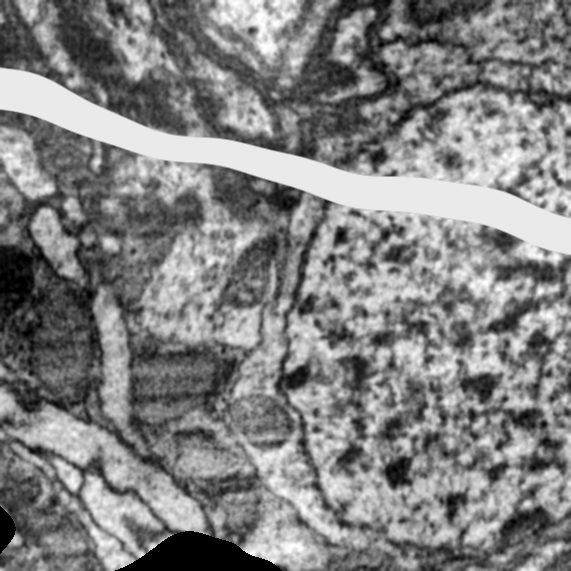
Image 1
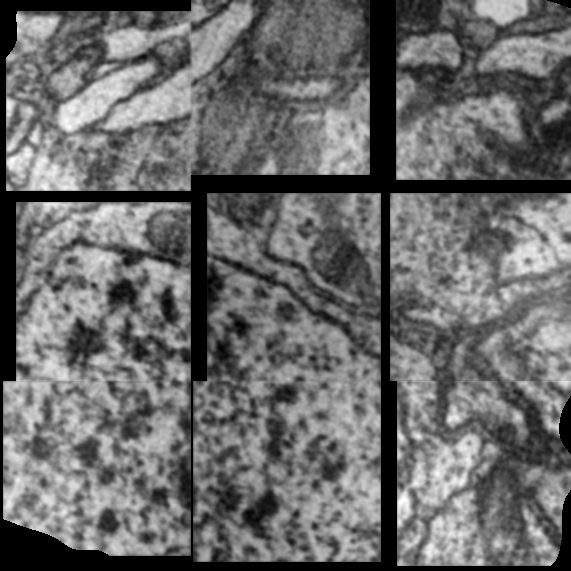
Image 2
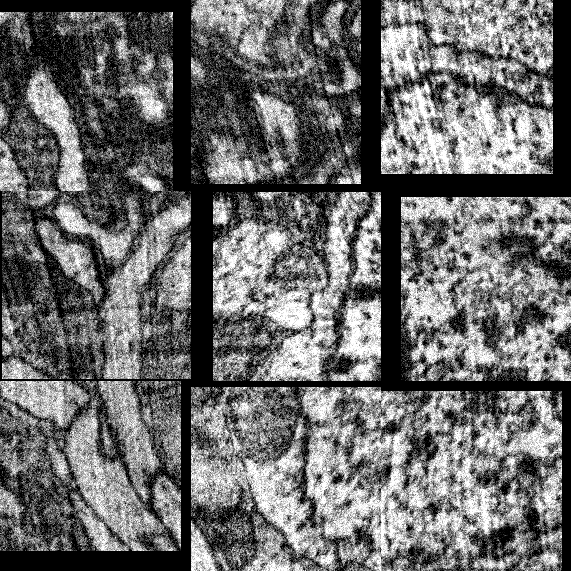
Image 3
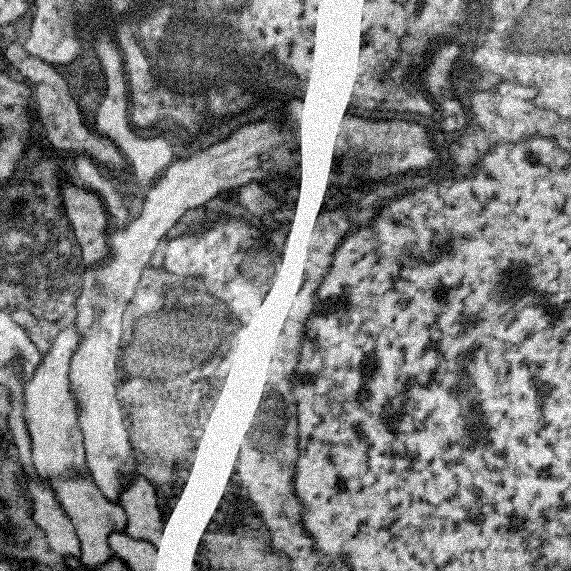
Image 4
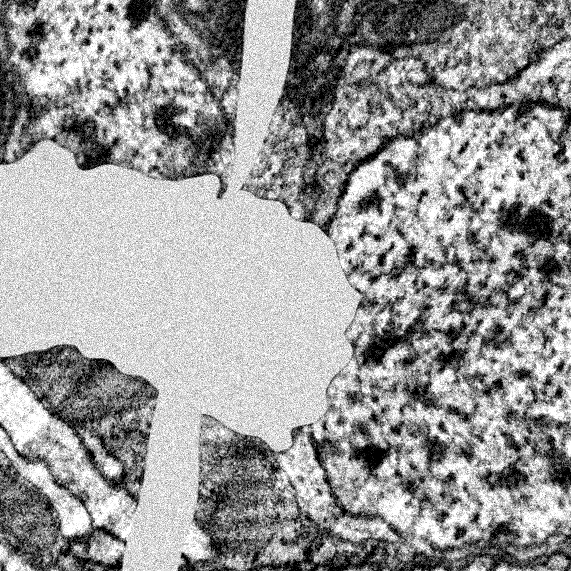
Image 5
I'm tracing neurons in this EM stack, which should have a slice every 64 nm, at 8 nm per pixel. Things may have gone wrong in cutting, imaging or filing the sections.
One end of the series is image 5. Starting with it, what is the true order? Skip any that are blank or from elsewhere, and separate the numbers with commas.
5, 2, 1, 3, 4

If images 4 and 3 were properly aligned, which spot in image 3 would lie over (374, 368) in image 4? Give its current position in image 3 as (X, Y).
(412, 348)

